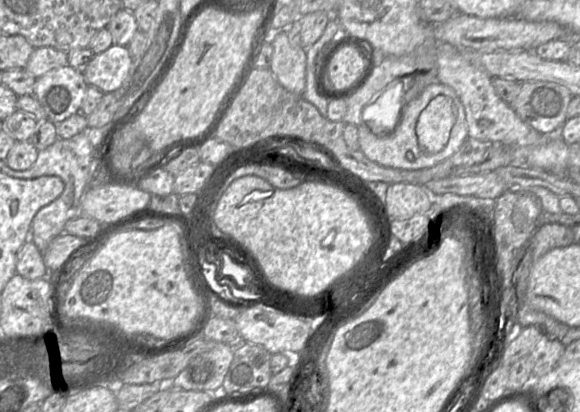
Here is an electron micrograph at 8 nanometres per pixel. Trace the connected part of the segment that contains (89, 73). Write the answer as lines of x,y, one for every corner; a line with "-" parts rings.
113,44
107,50
94,55
83,72
89,86
101,92
117,92
123,84
130,66
132,56
127,46

